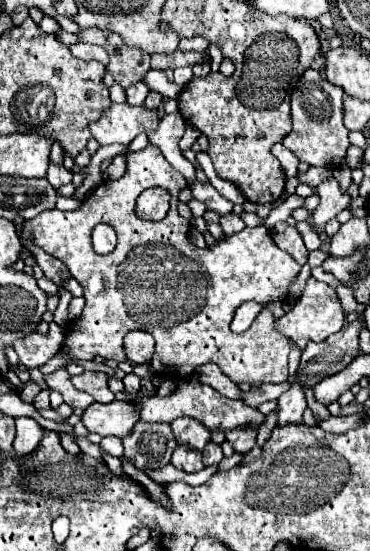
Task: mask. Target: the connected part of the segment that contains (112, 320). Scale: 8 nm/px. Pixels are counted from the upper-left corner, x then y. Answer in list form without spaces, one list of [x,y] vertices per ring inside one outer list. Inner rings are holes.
[[[146,146],[140,152],[128,152],[126,154],[126,174],[120,180],[104,180],[80,204],[80,208],[70,210],[70,212],[52,208],[24,224],[24,236],[30,240],[28,232],[32,232],[34,234],[32,242],[36,246],[40,246],[46,254],[64,262],[66,268],[70,270],[72,278],[76,278],[80,282],[80,286],[84,288],[86,306],[82,310],[80,318],[76,318],[72,322],[70,332],[66,334],[62,352],[68,354],[72,360],[94,360],[96,356],[102,356],[106,360],[116,360],[116,362],[126,360],[122,340],[124,340],[126,332],[130,332],[130,330],[134,330],[134,326],[138,326],[138,322],[134,322],[134,318],[130,318],[130,314],[126,314],[126,302],[122,302],[122,290],[118,290],[118,266],[122,266],[122,262],[126,262],[126,254],[130,254],[130,250],[134,250],[134,246],[142,246],[142,250],[146,250],[146,246],[162,246],[162,258],[166,258],[166,262],[170,262],[170,270],[174,270],[174,274],[170,274],[170,282],[174,282],[174,322],[170,322],[170,318],[166,318],[166,322],[158,322],[158,326],[150,326],[150,334],[156,340],[156,348],[154,348],[154,356],[152,356],[154,372],[168,380],[182,380],[182,378],[190,376],[194,372],[194,368],[214,362],[236,384],[248,382],[254,386],[254,384],[264,384],[264,382],[272,382],[272,384],[286,382],[288,380],[290,342],[288,342],[288,338],[284,338],[282,334],[278,334],[274,330],[274,316],[266,306],[270,302],[284,302],[288,298],[288,288],[294,282],[294,278],[298,276],[302,266],[288,252],[280,250],[274,244],[270,230],[266,226],[244,228],[242,232],[238,232],[234,236],[218,240],[214,248],[196,248],[188,240],[190,222],[176,212],[178,192],[182,188],[186,188],[186,178],[166,162],[166,158],[160,154],[160,150],[156,146]],[[146,188],[168,188],[170,210],[162,222],[140,220],[134,212],[136,198]],[[96,224],[108,224],[116,230],[118,244],[110,254],[102,256],[102,254],[96,254],[92,248],[90,234]],[[248,300],[260,302],[264,306],[264,310],[258,314],[254,324],[244,334],[234,334],[230,330],[234,312],[238,310],[238,306],[242,306]]]

